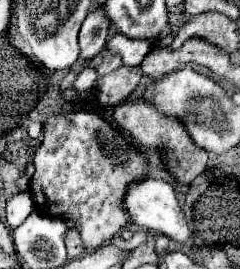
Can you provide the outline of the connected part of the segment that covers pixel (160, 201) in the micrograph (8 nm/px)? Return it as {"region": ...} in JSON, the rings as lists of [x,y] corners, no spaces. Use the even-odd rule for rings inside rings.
{"region":[[[146,175],[146,177],[138,179],[138,181],[132,181],[128,185],[126,195],[124,195],[124,205],[126,205],[126,211],[128,211],[128,223],[134,223],[144,231],[158,229],[166,237],[170,237],[174,241],[180,241],[180,243],[184,243],[190,237],[188,221],[186,221],[184,213],[182,213],[182,207],[180,207],[178,199],[176,199],[174,187],[164,179],[156,179],[156,177]]]}

